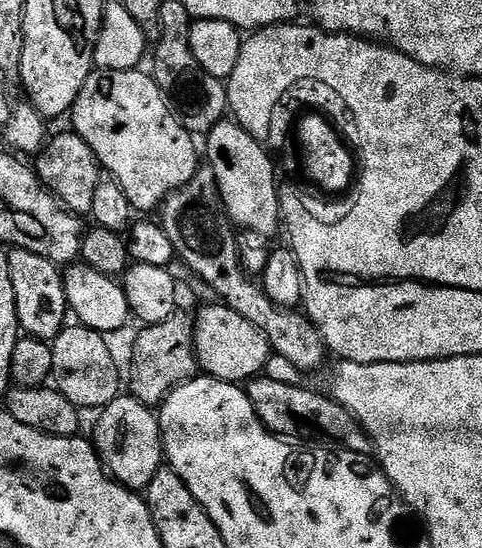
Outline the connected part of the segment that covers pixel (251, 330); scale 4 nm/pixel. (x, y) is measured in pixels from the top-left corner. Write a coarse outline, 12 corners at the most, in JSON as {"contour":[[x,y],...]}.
{"contour":[[228,305],[193,321],[200,370],[246,383],[273,355],[265,335]]}

